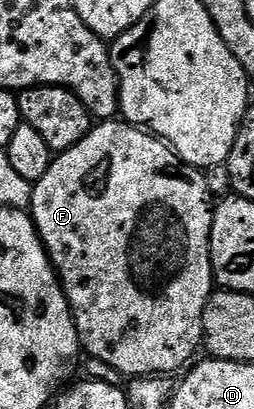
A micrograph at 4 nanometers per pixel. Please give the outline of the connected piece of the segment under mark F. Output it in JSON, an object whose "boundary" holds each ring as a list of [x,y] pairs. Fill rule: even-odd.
{"boundary":[[[117,119],[98,122],[83,140],[76,142],[76,146],[57,153],[51,159],[48,174],[44,174],[44,178],[32,186],[28,211],[34,217],[38,237],[46,247],[54,271],[58,273],[62,288],[66,291],[66,301],[70,303],[70,311],[74,314],[74,325],[78,327],[78,338],[85,355],[87,352],[95,356],[100,363],[115,368],[125,378],[158,378],[177,368],[185,369],[195,359],[194,351],[203,343],[202,312],[216,288],[210,261],[210,223],[214,221],[214,213],[205,171],[185,164],[166,141],[133,124]]]}

